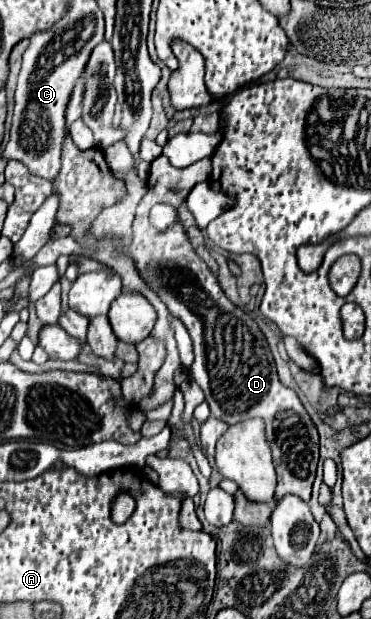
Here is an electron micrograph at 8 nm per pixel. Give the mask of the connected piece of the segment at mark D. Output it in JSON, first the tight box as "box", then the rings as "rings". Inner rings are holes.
{"box":[131,155,319,501],"rings":[[[165,155],[157,157],[151,163],[149,185],[153,187],[149,187],[147,195],[137,207],[131,251],[141,277],[161,297],[171,315],[183,321],[193,339],[195,363],[191,367],[191,373],[203,389],[211,413],[229,425],[235,425],[247,417],[265,419],[269,445],[273,449],[273,461],[277,469],[275,495],[283,497],[287,493],[293,493],[299,495],[303,501],[309,501],[319,461],[319,435],[297,393],[279,381],[265,335],[249,313],[245,313],[241,307],[237,307],[225,297],[215,273],[191,247],[191,241],[181,221],[169,225],[165,233],[157,231],[149,223],[149,211],[153,205],[167,203],[173,209],[179,209],[179,205],[185,203],[185,195],[189,195],[191,187],[209,179],[209,171],[211,159],[201,159],[199,163],[189,165],[187,169],[175,169],[165,159]],[[227,355],[229,379],[223,375]]]}

